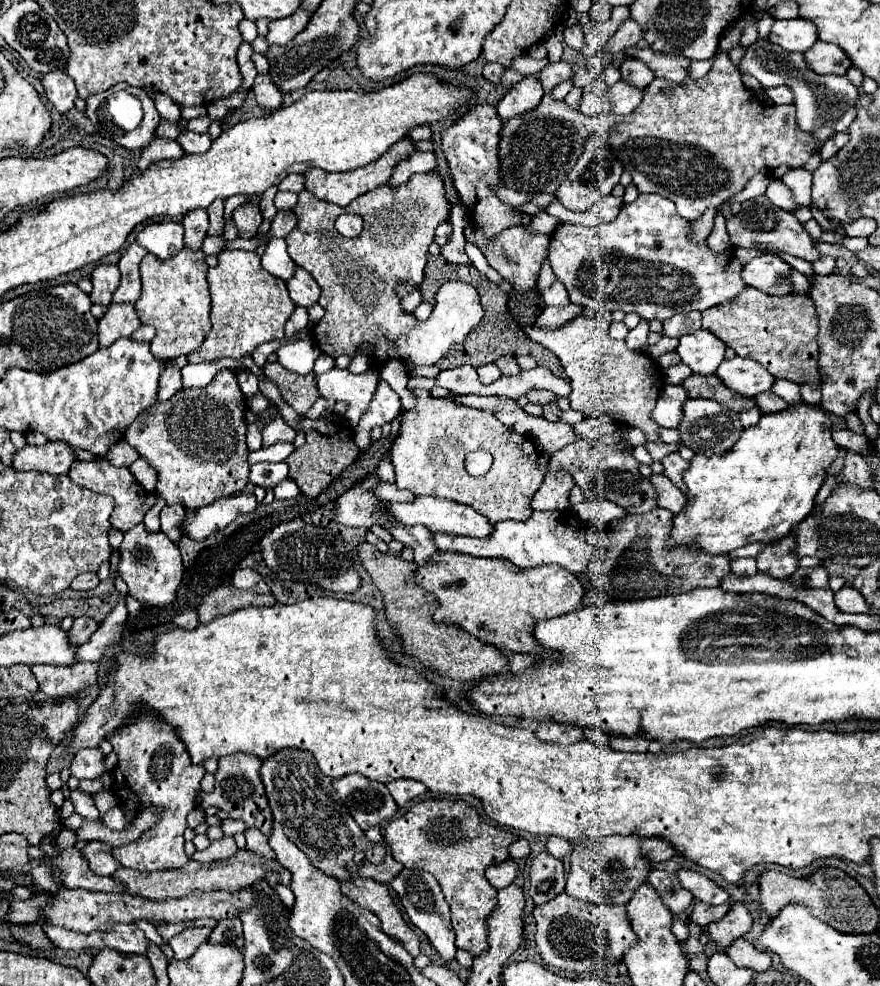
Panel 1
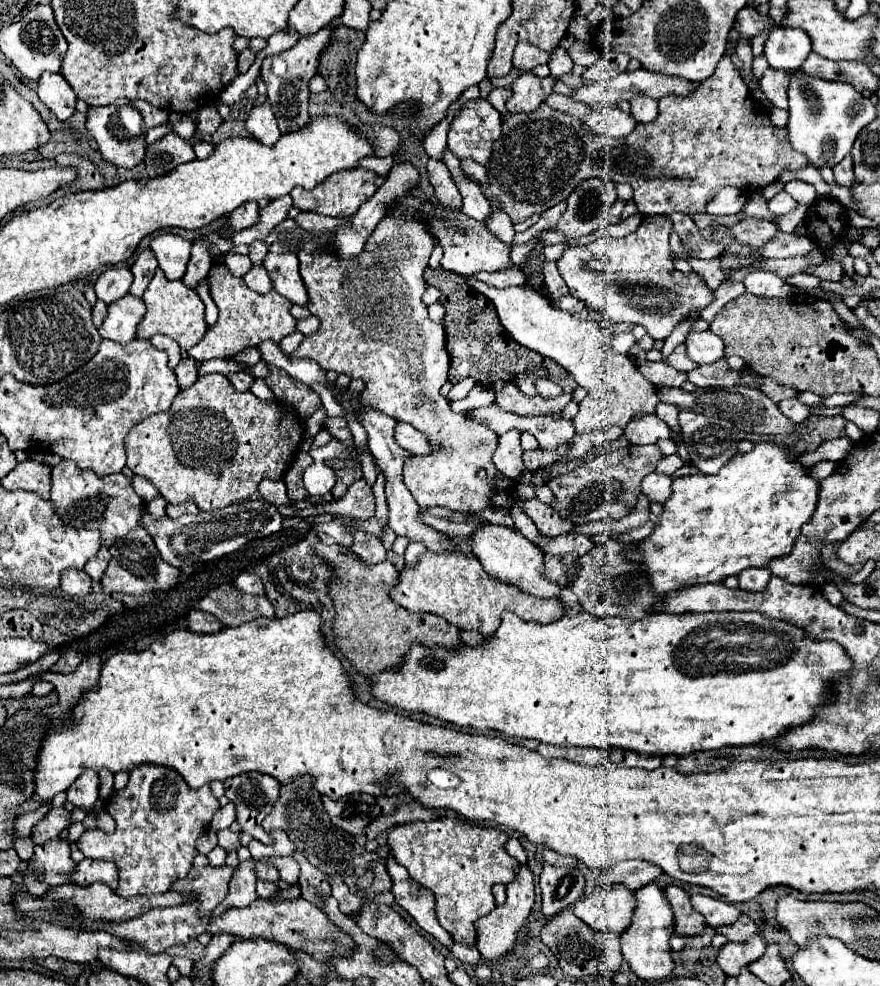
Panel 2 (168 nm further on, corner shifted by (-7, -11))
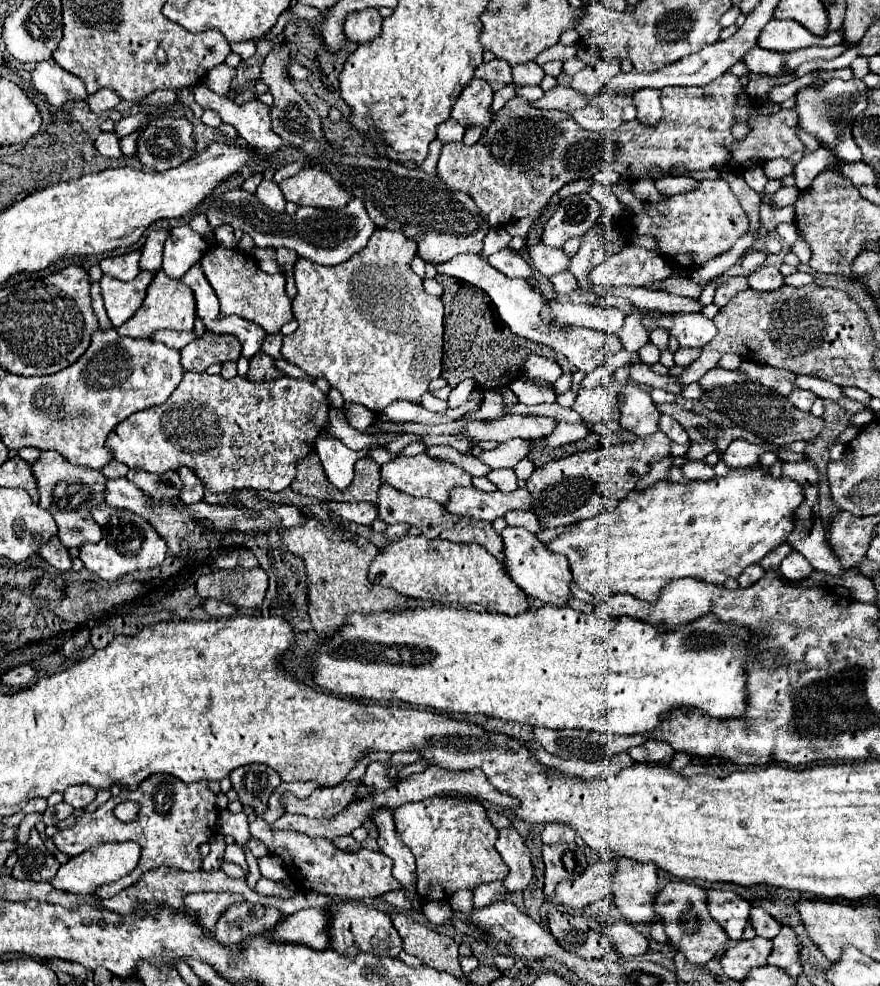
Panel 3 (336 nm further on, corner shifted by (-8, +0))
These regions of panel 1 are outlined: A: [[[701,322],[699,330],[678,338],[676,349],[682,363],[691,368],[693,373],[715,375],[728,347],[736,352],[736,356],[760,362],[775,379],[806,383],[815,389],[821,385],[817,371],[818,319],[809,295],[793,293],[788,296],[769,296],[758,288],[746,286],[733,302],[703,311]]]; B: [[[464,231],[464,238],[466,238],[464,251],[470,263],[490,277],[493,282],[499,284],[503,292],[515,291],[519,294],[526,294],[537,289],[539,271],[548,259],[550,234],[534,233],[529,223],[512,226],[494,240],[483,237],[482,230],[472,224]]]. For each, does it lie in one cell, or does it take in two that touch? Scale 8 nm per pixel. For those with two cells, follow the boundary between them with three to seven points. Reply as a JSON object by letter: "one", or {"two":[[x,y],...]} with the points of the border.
{"A":{"two":[[700,328],[714,333],[726,346]]},"B":{"two":[[466,241],[469,240],[480,250],[486,261],[512,290]]}}

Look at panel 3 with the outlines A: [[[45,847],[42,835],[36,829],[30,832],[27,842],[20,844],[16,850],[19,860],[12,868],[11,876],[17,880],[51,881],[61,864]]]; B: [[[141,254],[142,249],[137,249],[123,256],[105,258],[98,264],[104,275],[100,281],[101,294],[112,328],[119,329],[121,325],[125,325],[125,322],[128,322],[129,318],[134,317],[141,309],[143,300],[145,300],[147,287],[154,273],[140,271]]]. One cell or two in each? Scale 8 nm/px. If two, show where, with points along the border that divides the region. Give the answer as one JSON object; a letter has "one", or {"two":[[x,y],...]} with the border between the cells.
{"A":"one","B":{"two":[[140,271],[127,280],[117,279],[107,274],[104,275]]}}

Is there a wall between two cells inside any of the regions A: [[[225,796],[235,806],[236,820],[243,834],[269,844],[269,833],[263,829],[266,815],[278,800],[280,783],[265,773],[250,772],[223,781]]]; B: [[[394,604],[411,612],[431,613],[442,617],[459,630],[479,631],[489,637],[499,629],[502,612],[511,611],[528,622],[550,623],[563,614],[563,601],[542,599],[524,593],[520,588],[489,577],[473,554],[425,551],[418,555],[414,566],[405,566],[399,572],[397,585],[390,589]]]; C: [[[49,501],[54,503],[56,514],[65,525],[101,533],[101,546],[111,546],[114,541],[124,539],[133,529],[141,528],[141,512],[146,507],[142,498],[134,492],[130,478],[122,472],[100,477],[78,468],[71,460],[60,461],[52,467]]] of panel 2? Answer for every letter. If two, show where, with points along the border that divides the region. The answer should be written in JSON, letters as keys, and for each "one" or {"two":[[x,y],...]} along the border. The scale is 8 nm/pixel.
{"A":"one","B":"one","C":"one"}

